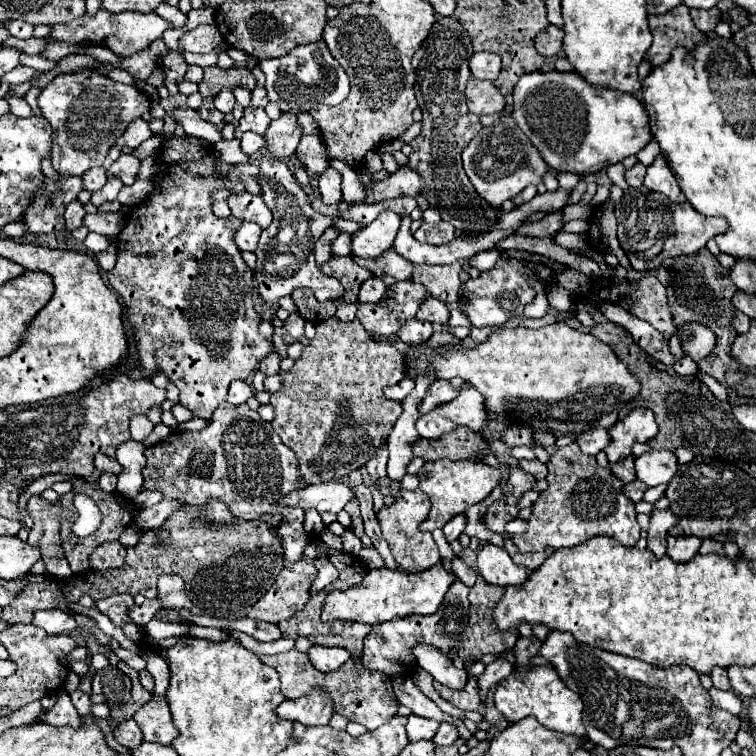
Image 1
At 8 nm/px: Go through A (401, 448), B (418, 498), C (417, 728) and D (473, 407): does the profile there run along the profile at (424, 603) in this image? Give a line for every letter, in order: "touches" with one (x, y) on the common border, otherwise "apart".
A: apart
B: touches (418, 571)
C: apart
D: apart

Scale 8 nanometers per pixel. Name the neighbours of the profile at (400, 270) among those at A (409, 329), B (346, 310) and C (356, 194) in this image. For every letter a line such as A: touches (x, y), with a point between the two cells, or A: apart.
A: apart
B: apart
C: apart

